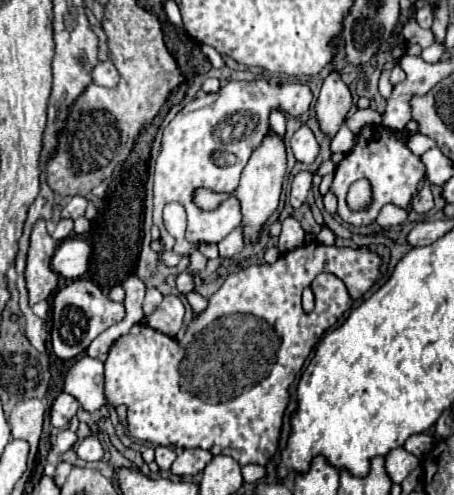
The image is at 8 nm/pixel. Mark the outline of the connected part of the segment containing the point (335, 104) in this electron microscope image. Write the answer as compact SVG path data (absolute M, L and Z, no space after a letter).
M332 72L324 80L324 84L320 88L320 96L314 106L318 126L328 138L334 138L336 132L342 128L352 104L354 102L352 102L352 94L350 94L348 86L340 80L340 76L336 72Z

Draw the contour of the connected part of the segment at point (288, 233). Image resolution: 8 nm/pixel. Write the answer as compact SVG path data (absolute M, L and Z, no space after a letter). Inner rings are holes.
M292 216L284 218L282 220L282 232L280 232L280 238L278 238L278 250L284 254L288 250L294 250L298 248L300 244L304 244L304 230L300 226L300 222Z

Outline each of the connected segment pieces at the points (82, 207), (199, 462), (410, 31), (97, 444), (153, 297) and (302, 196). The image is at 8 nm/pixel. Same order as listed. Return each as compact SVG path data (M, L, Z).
M74 196L64 208L62 208L62 218L78 218L78 216L84 216L84 212L86 212L86 206L88 206L88 202L82 198L82 196Z
M192 448L192 450L184 450L182 454L178 454L178 458L172 464L172 474L176 476L194 476L198 472L204 470L204 466L210 462L213 455L208 450L202 448Z
M410 18L410 20L404 24L404 28L402 28L402 36L404 36L406 44L420 44L422 49L431 46L432 42L435 40L431 30L428 32L418 26L416 18Z
M86 436L84 440L78 442L76 446L76 454L80 460L84 462L94 462L94 460L102 460L104 458L104 446L96 436Z
M146 288L146 298L144 298L144 314L150 314L158 304L162 302L162 294L158 288Z
M298 172L292 180L292 192L290 192L290 204L292 208L300 208L312 188L312 174L310 172Z

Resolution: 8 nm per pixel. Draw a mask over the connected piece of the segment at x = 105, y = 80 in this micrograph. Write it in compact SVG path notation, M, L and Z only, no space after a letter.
M98 62L92 72L92 82L98 86L106 86L106 88L114 88L118 84L118 72L116 66L112 62Z

